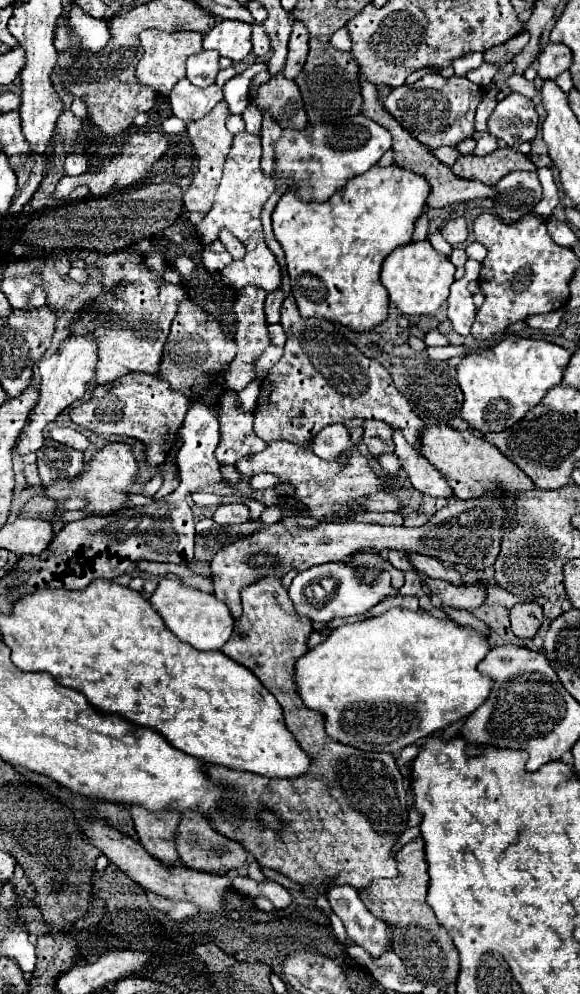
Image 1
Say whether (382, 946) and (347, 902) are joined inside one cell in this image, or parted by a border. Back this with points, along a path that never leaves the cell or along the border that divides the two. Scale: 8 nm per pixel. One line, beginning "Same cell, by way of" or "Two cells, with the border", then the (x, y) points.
Same cell, by way of (370, 948), (343, 909)

